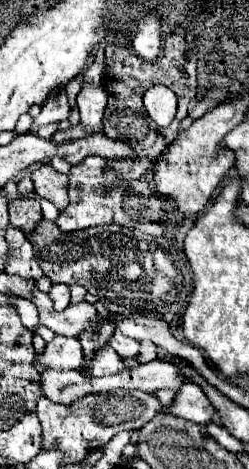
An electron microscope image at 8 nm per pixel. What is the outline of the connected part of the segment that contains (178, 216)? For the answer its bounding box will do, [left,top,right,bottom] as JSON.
[57,156,185,232]

